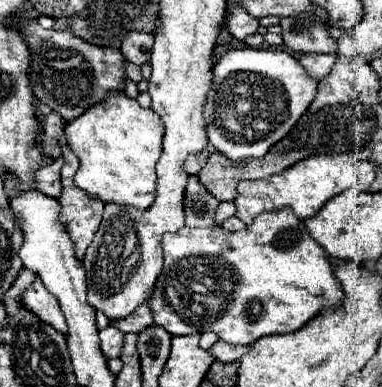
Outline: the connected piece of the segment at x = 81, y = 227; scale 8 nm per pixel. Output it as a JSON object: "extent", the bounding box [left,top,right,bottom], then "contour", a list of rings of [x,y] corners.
{"extent":[61,144,103,260],"contour":[[[67,144],[61,146],[63,150],[63,158],[65,164],[61,168],[61,182],[63,182],[63,192],[61,192],[61,220],[67,226],[67,232],[71,236],[71,240],[75,242],[75,256],[79,260],[83,260],[93,234],[97,232],[99,224],[101,224],[101,216],[103,216],[103,202],[87,196],[87,192],[83,192],[81,188],[77,188],[73,184],[73,174],[79,168],[79,158],[71,152],[71,148]]]}

